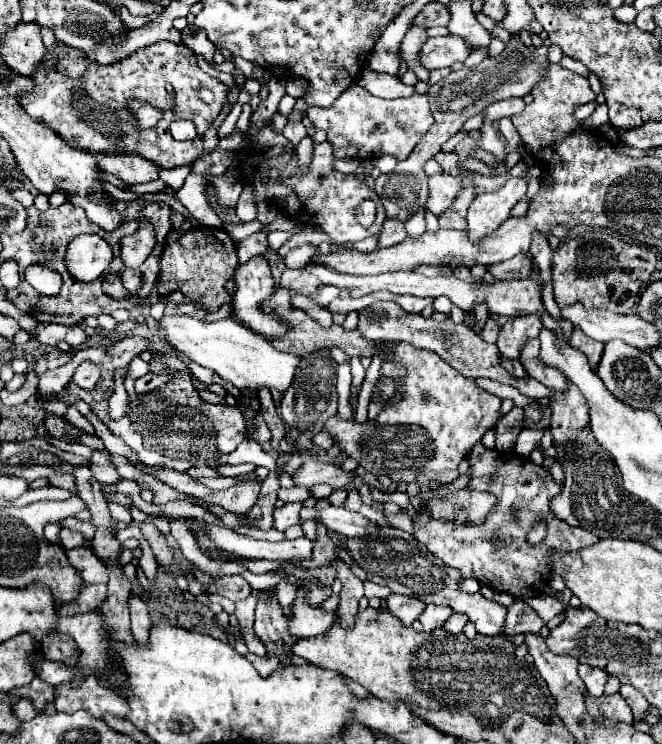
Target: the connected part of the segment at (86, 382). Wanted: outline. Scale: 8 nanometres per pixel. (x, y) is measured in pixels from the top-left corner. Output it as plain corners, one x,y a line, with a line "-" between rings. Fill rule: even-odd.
82,361
72,377
72,381
86,391
90,391
98,383
98,379
100,379
100,371
96,369
96,365
92,361

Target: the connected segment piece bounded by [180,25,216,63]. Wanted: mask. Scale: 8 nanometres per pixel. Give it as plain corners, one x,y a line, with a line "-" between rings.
188,25
182,33
182,43
194,51
194,55
204,57
208,63
214,63
214,53
216,47
210,43
210,39
206,37
206,31
198,29
196,25

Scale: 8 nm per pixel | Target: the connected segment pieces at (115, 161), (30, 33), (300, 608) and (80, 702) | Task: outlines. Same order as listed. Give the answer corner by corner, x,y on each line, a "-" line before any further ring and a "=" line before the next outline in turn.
96,153
100,169
106,173
112,173
120,177
128,185
136,183
148,183
158,179
160,167
150,163
148,159
142,159
136,153
126,153
126,155
106,155
106,153
=
20,23
14,31
2,37
2,55
10,69
20,75
30,77
34,69
42,63
46,47
42,43
38,23
=
300,587
296,591
294,609
292,609
292,615
288,621
288,633
296,639
322,635
338,619
334,611
324,611
322,607
312,607
308,603
308,595
310,595
310,591
306,587
=
96,677
86,679
82,687
70,691
70,685
58,685
58,699
56,699
56,713
76,713
78,709
88,711
90,715
104,719
106,715
122,717
128,715
128,703
114,691
102,687

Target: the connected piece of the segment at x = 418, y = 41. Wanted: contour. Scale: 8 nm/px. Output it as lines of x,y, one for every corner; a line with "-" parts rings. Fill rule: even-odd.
412,25
400,45
400,59
404,63
414,63
414,59
418,59
418,51
422,47
422,43
426,41
426,27
418,27
418,25

